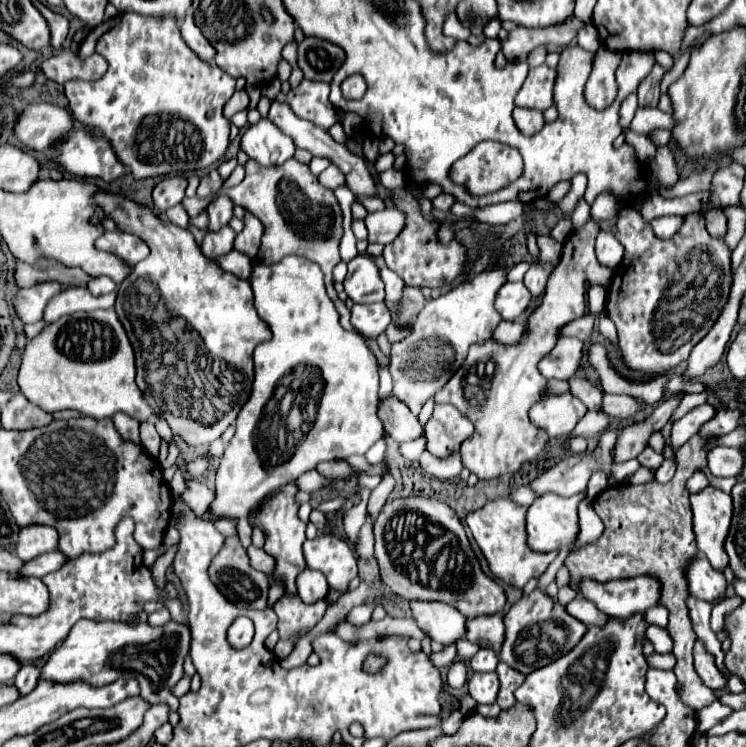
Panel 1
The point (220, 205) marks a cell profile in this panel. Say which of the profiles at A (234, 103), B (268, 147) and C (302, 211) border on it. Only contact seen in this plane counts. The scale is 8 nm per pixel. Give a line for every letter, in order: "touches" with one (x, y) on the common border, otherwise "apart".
A: apart
B: apart
C: touches (228, 196)

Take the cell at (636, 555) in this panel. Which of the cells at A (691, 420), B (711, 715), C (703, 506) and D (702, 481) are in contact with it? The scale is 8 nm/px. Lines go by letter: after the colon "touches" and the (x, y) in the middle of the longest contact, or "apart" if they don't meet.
A: touches (686, 442)
B: touches (706, 705)
C: touches (692, 525)
D: touches (689, 479)

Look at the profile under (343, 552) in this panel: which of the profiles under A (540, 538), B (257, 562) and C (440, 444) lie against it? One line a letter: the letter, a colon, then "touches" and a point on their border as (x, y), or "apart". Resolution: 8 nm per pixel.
A: apart
B: apart
C: apart

